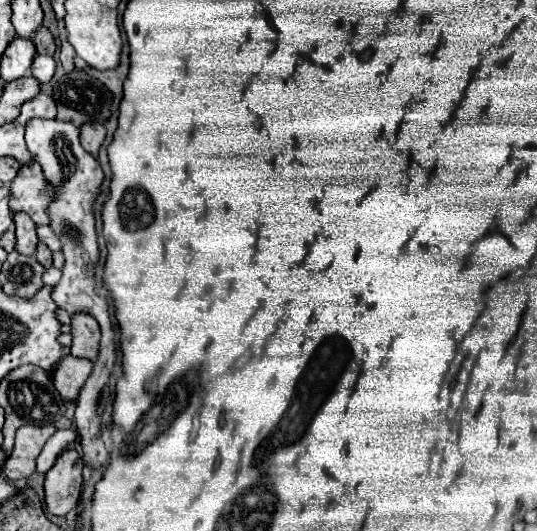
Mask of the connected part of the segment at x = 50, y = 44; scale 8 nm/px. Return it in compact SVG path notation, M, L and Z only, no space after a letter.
M40 27L34 35L34 45L38 49L38 53L42 55L54 55L56 53L56 43L54 43L54 37L52 33L46 29L46 27Z

